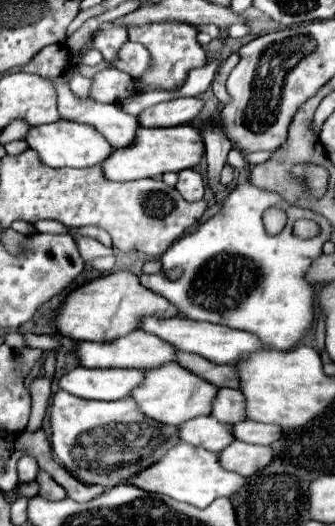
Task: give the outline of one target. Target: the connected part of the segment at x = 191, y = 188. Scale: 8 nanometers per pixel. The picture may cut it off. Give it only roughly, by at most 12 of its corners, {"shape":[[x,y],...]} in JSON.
{"shape":[[178,173],[178,193],[194,203],[204,197],[202,175]]}

